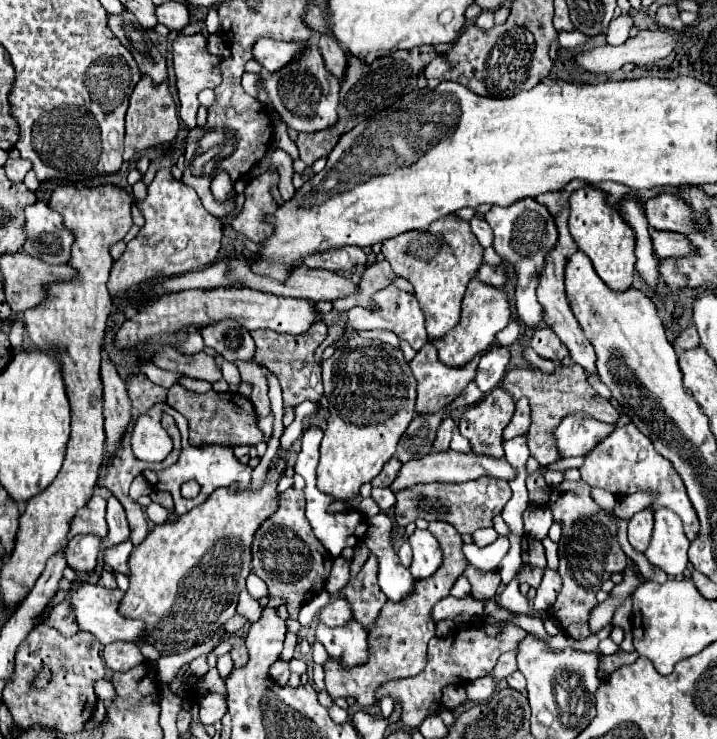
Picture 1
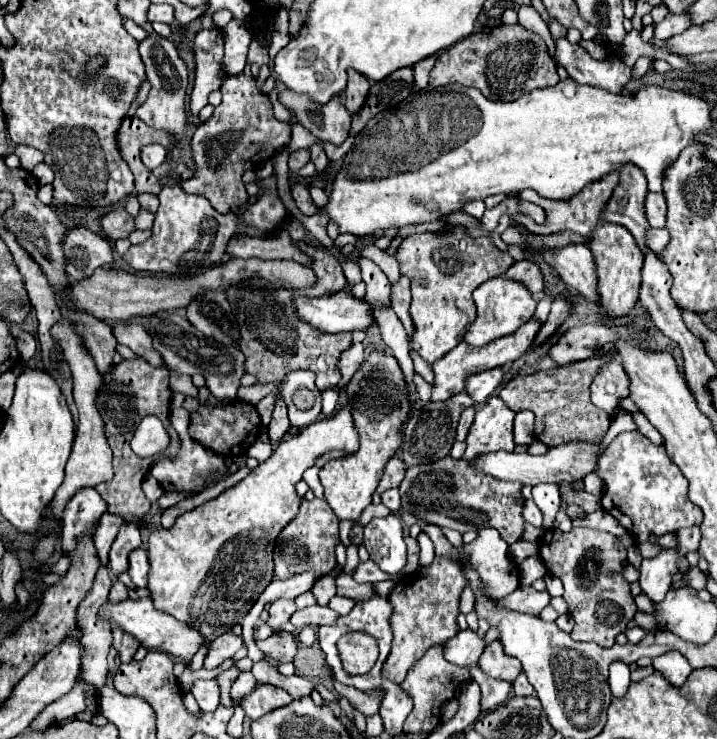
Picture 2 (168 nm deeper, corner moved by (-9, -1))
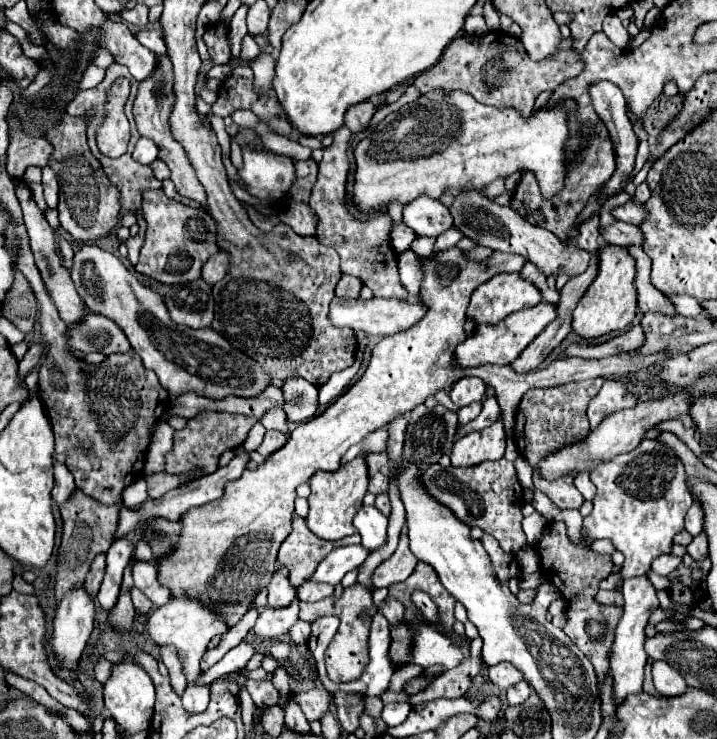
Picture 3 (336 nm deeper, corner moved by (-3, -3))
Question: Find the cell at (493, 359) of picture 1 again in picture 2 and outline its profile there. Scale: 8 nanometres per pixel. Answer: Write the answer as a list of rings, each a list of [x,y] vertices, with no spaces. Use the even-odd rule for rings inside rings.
[[[501,368],[477,372],[477,374],[473,374],[473,376],[467,378],[465,392],[471,396],[471,400],[475,404],[485,404],[487,398],[499,388],[501,380],[503,380],[503,370]]]

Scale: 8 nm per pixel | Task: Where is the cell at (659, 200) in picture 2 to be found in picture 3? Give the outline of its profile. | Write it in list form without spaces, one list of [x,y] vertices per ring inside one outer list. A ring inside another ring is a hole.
[[[629,200],[627,204],[615,208],[613,216],[617,220],[623,220],[623,222],[639,226],[639,224],[643,224],[643,218],[647,216],[647,208],[645,208],[645,204],[639,204],[637,200]]]

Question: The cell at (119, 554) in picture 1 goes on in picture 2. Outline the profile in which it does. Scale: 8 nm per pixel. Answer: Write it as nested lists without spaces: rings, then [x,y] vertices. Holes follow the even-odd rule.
[[[137,548],[137,550],[133,550],[131,556],[129,556],[129,576],[131,576],[131,580],[133,580],[139,588],[145,588],[145,586],[147,586],[147,574],[149,574],[147,550]]]

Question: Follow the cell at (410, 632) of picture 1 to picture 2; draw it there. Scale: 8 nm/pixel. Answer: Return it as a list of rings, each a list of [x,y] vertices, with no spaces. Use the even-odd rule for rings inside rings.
[[[427,524],[423,532],[431,538],[435,546],[433,562],[401,578],[389,594],[389,602],[393,606],[393,618],[391,618],[393,646],[385,662],[385,676],[389,676],[389,680],[397,684],[405,680],[411,664],[415,664],[431,646],[443,644],[443,640],[449,640],[449,636],[455,636],[459,632],[457,626],[459,596],[467,586],[459,564],[459,552],[455,546],[449,544],[441,528]]]

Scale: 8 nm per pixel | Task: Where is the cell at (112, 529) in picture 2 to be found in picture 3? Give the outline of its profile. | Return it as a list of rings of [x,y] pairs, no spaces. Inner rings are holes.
[[[249,454],[235,456],[225,468],[219,468],[219,470],[215,470],[213,474],[205,474],[205,476],[201,476],[201,478],[197,478],[197,480],[191,480],[189,484],[185,484],[185,486],[181,486],[181,488],[175,488],[175,490],[167,492],[165,496],[161,496],[161,498],[157,498],[157,500],[151,500],[151,498],[149,498],[149,500],[143,502],[137,510],[131,510],[131,508],[123,506],[123,508],[119,510],[119,524],[117,524],[117,530],[115,530],[115,534],[113,534],[113,540],[121,538],[121,536],[129,536],[131,532],[137,530],[139,524],[145,524],[145,522],[149,522],[149,520],[165,518],[165,520],[177,522],[177,520],[181,518],[181,514],[185,514],[189,508],[197,508],[197,506],[203,506],[203,504],[207,504],[207,502],[219,500],[219,498],[223,496],[223,492],[225,492],[225,484],[231,482],[231,480],[237,480],[237,478],[243,474],[247,460],[249,460]]]

